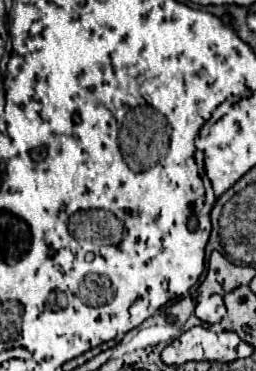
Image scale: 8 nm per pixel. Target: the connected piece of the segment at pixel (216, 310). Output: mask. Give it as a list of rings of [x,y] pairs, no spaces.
[[[212,295],[208,299],[202,299],[196,307],[196,317],[208,325],[222,321],[224,315],[226,315],[226,307],[224,307],[224,301],[220,295]]]

